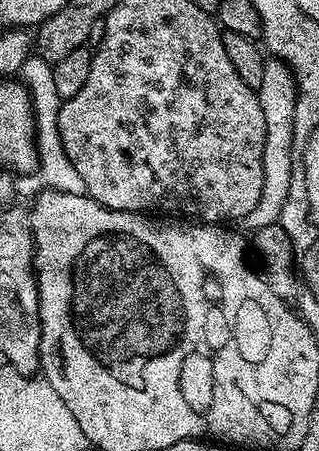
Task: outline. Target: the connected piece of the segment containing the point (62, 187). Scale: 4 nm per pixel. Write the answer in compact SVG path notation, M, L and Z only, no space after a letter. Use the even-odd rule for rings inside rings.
M31 55L23 63L19 77L33 101L33 120L39 162L35 170L35 178L37 177L41 187L55 189L58 193L85 193L85 184L83 179L79 179L79 171L75 171L71 159L67 159L67 151L63 151L63 143L59 135L59 111L62 99L59 91L55 91L52 64L41 57Z

